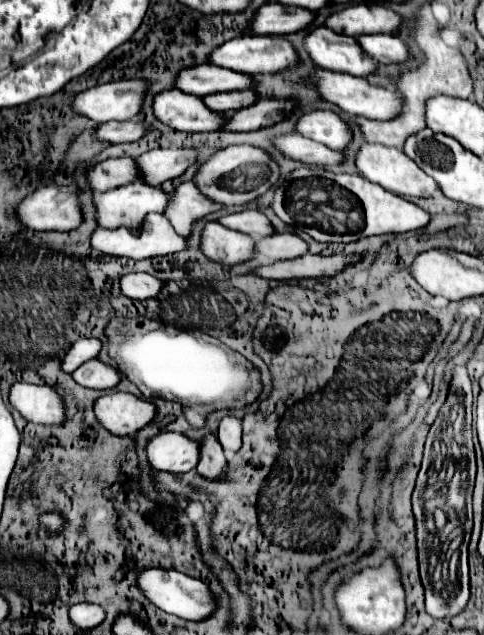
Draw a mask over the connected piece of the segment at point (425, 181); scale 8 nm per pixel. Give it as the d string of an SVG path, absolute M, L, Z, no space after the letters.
M363 144L357 154L357 170L361 176L365 176L369 182L383 186L385 190L391 190L399 196L415 196L415 198L433 198L439 190L437 182L427 176L403 150L387 148L381 144Z

